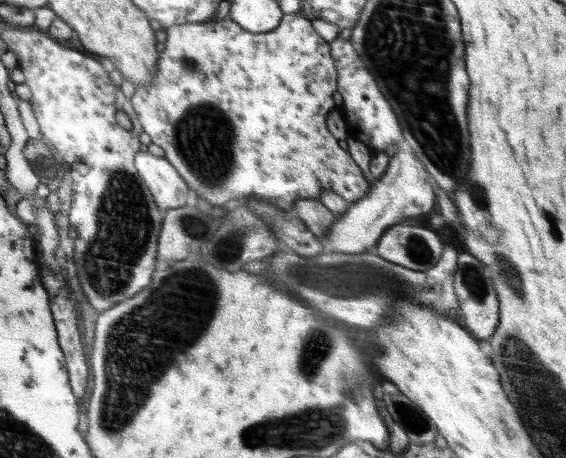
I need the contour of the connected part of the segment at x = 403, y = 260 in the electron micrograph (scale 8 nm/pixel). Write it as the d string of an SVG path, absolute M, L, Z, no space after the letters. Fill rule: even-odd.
M395 225L378 239L374 251L391 263L423 273L439 261L443 248L441 239L423 227Z

